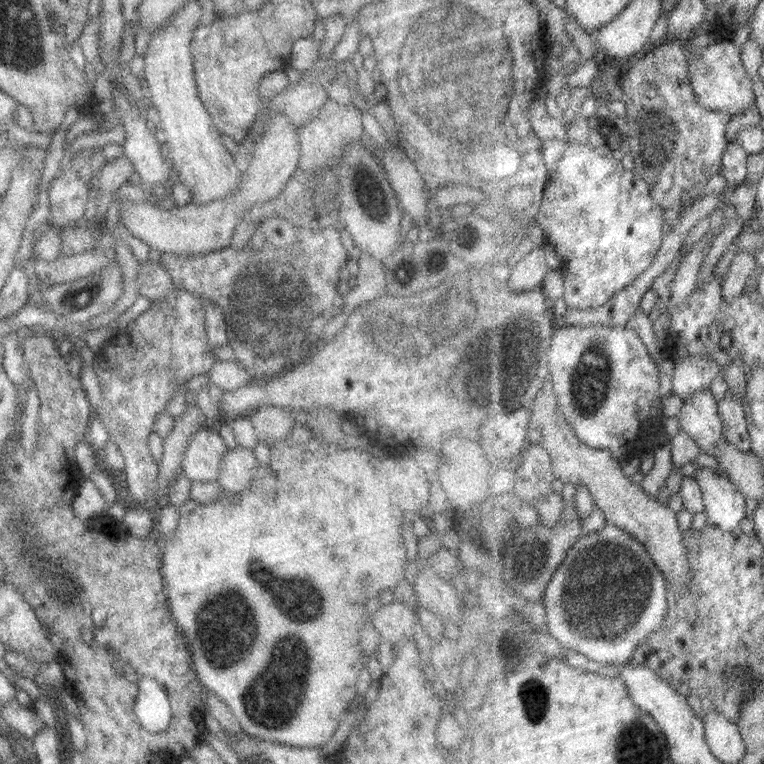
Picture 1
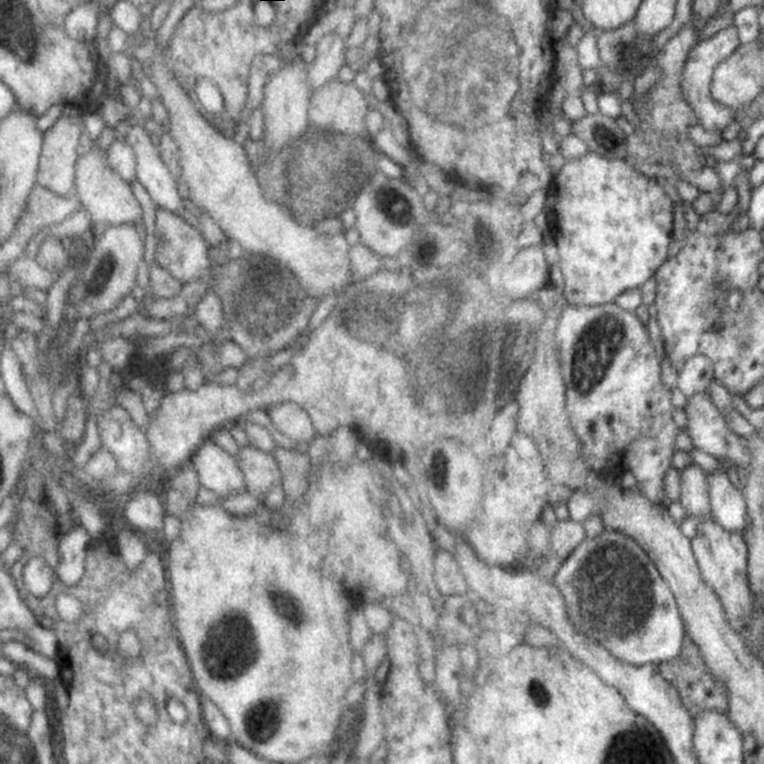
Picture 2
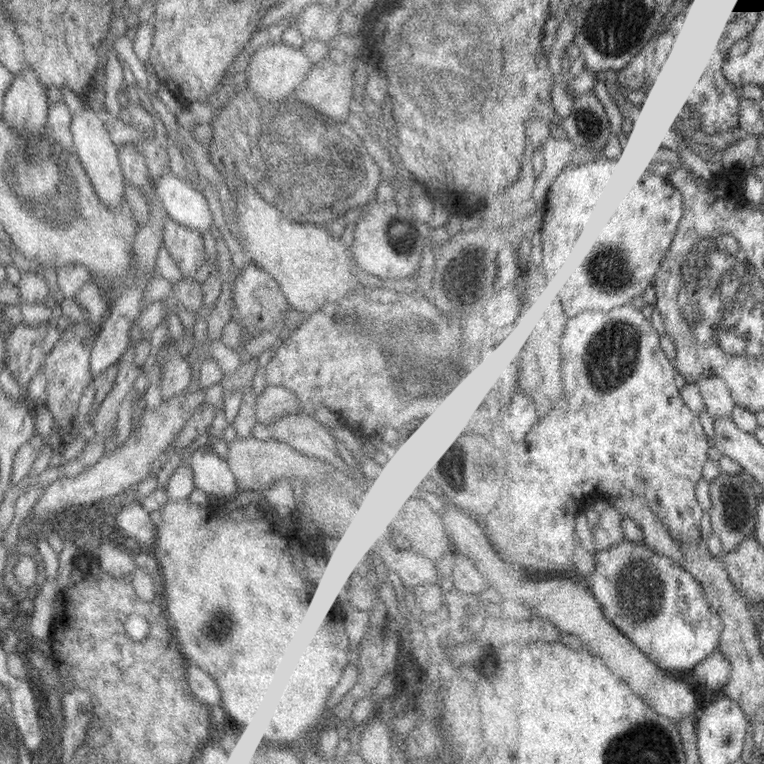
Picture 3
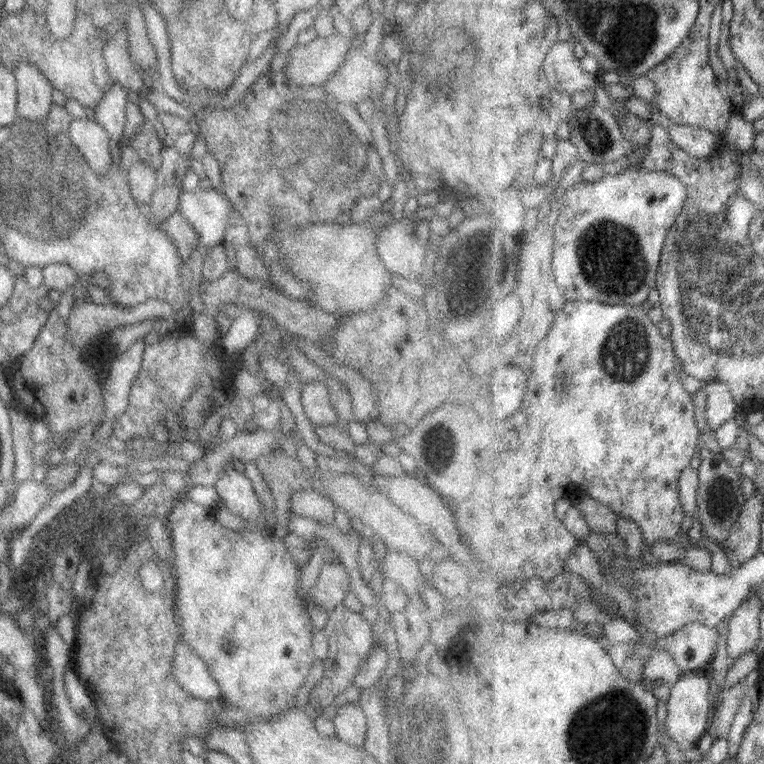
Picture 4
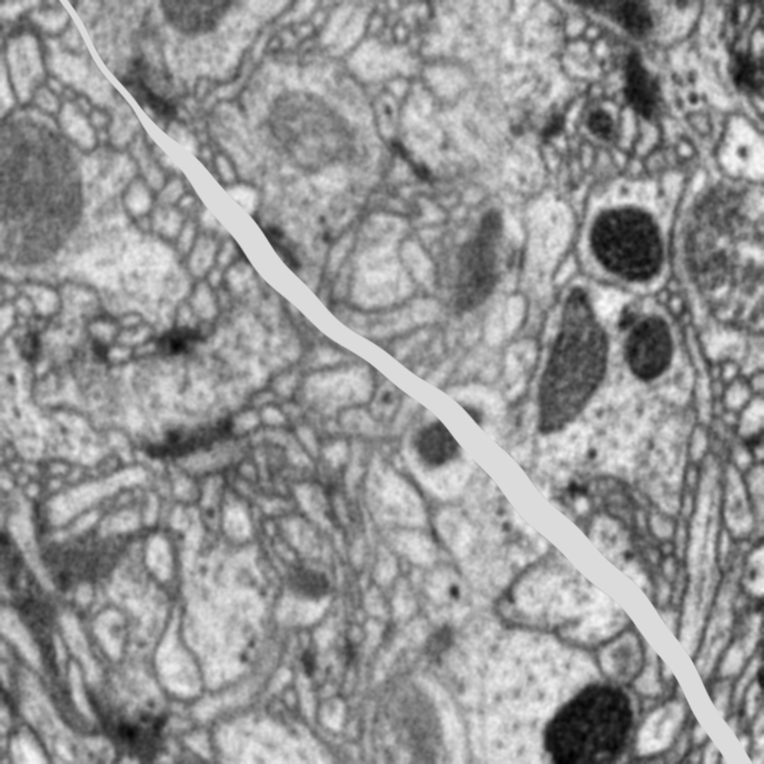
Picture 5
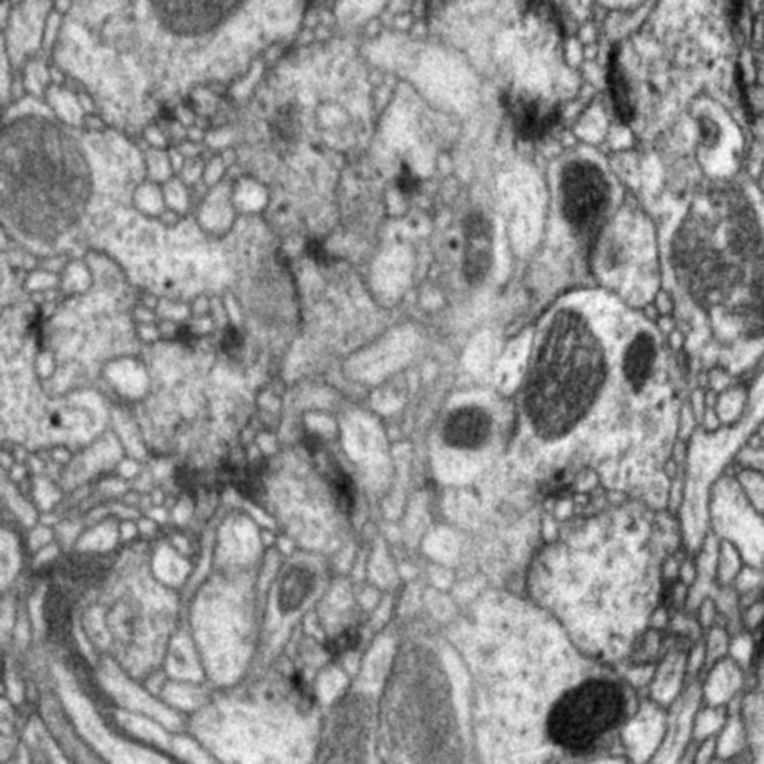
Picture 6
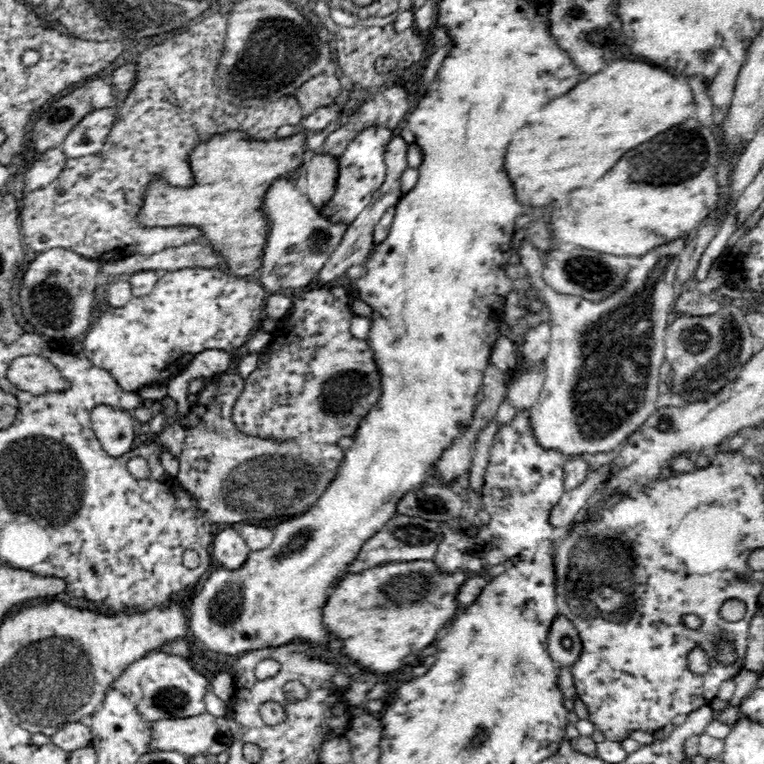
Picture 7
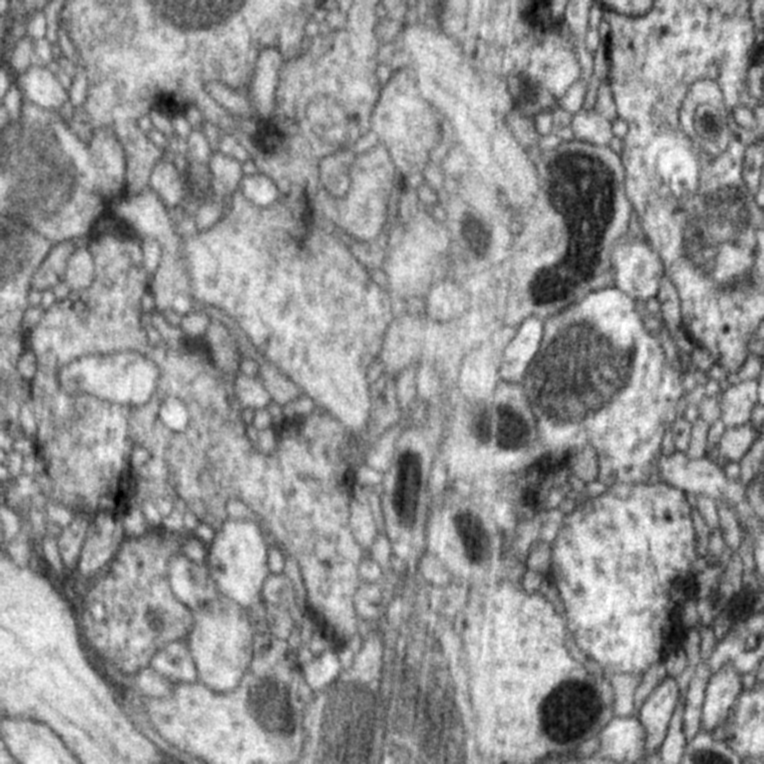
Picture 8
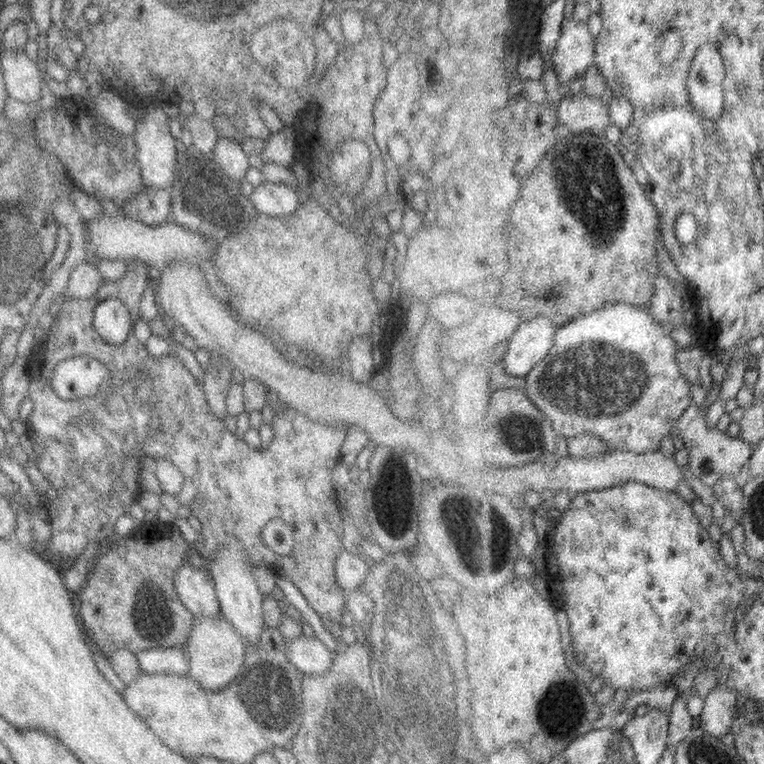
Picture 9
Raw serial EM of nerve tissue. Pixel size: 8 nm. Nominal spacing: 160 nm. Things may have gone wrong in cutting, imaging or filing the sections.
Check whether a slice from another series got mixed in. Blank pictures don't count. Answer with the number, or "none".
7

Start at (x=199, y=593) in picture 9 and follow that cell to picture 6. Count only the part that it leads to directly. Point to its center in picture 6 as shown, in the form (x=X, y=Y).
(x=165, y=565)

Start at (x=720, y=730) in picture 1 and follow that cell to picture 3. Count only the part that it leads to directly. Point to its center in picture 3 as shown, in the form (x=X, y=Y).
(x=722, y=726)

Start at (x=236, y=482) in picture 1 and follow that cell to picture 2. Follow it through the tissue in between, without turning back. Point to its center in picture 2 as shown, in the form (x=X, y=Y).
(x=259, y=471)

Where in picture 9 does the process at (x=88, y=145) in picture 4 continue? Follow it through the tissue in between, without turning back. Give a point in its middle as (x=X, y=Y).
(x=22, y=81)

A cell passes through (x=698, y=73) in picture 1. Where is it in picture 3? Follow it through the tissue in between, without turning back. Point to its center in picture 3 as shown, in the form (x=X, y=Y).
(x=756, y=60)

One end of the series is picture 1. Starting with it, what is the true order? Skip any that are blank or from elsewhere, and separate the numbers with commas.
1, 2, 3, 4, 5, 6, 8, 9

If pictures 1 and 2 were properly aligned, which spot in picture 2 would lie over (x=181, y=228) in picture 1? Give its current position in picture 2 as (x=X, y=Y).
(x=175, y=224)

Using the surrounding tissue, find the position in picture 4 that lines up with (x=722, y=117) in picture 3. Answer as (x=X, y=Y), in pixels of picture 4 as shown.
(x=710, y=113)

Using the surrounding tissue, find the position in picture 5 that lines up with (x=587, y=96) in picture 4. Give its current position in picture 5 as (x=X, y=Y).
(x=597, y=87)

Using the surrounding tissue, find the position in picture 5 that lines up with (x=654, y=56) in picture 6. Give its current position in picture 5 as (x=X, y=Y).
(x=665, y=46)

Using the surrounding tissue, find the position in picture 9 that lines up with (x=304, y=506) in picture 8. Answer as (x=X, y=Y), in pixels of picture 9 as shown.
(x=294, y=511)

